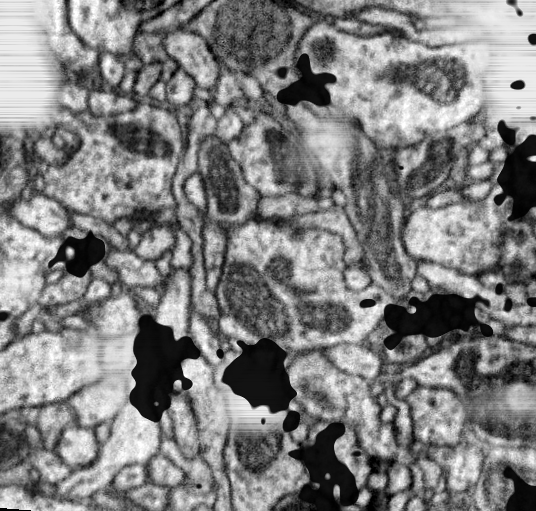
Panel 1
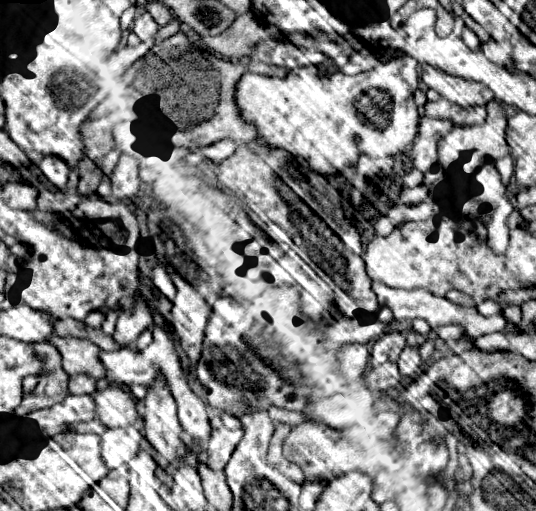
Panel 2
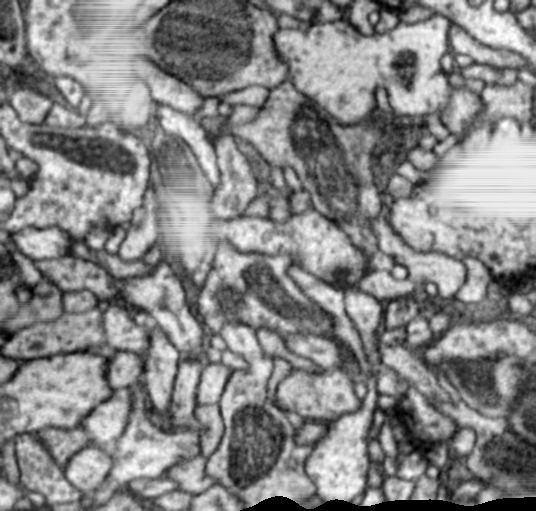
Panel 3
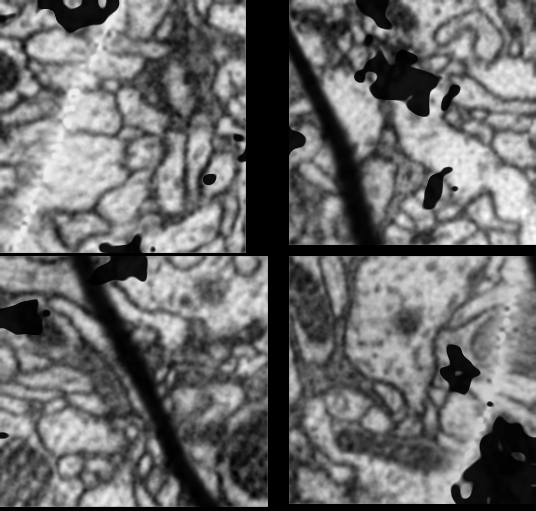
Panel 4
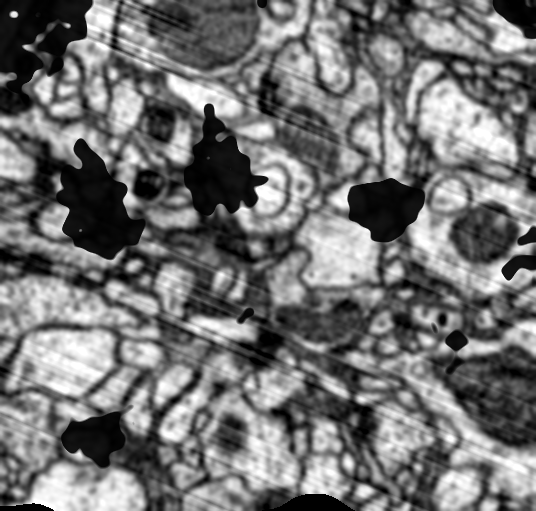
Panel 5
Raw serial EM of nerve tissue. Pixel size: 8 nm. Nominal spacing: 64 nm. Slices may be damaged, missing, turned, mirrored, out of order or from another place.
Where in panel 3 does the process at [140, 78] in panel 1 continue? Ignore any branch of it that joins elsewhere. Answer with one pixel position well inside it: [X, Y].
[98, 115]

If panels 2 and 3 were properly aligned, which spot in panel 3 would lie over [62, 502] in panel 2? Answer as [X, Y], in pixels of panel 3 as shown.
[52, 423]

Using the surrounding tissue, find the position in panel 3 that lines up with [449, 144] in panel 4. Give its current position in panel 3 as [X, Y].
[445, 91]

